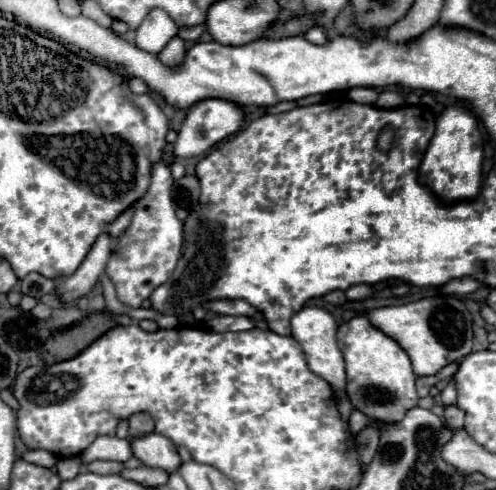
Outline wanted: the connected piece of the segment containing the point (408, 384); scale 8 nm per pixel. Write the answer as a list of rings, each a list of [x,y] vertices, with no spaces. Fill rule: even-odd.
[[[355,316],[345,322],[337,332],[337,344],[347,368],[347,396],[359,412],[373,420],[399,422],[409,408],[417,406],[417,376],[411,368],[409,356],[395,340],[373,328],[365,316]]]

